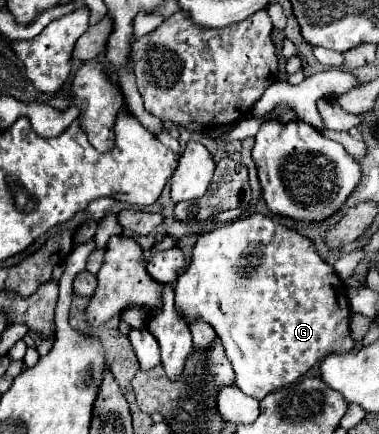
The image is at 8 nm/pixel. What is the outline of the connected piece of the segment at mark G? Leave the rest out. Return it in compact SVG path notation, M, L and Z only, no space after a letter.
M260 213L240 217L200 235L192 251L192 261L178 277L174 293L186 321L204 319L214 327L234 367L236 387L254 399L264 399L268 393L294 383L328 353L354 349L348 325L350 305L342 279L334 273L332 265L322 261L310 239Z

